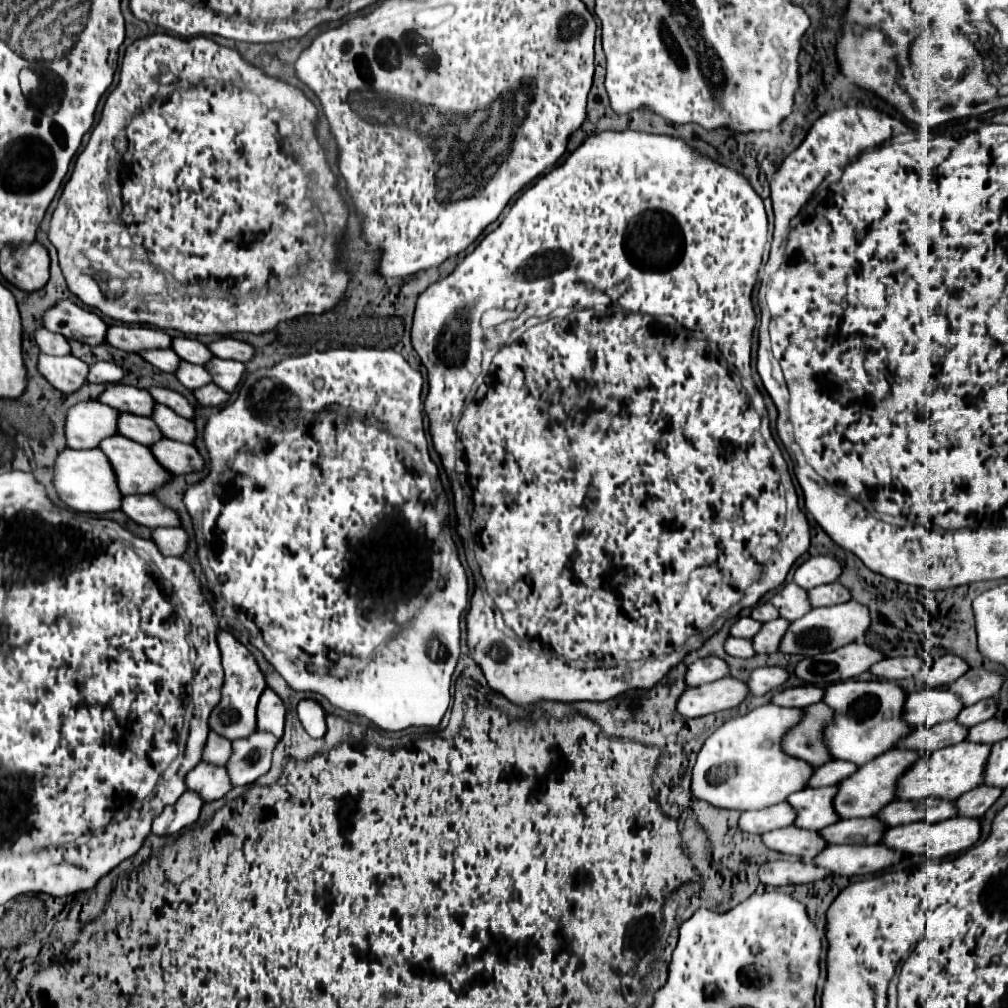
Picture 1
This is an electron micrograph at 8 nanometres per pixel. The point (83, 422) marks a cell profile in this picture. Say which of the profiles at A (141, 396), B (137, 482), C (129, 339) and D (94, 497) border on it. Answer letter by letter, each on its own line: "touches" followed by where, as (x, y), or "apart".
A: touches (109, 405)
B: touches (105, 437)
C: apart
D: touches (81, 448)

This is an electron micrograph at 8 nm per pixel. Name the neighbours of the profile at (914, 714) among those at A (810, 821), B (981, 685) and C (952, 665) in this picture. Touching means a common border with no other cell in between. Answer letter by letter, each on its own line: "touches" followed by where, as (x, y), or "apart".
A: apart
B: touches (956, 695)
C: touches (933, 687)

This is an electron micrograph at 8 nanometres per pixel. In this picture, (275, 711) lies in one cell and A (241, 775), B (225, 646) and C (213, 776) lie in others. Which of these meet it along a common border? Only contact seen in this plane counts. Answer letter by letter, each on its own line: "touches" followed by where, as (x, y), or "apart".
A: touches (268, 732)
B: touches (256, 708)
C: apart

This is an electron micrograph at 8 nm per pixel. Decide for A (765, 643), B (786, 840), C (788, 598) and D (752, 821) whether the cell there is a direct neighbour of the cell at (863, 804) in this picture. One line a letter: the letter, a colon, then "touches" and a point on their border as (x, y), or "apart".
A: apart
B: apart
C: apart
D: apart

